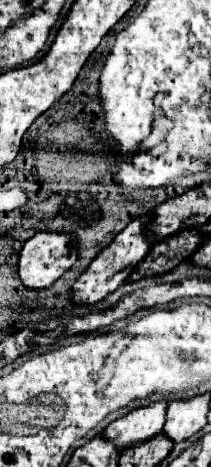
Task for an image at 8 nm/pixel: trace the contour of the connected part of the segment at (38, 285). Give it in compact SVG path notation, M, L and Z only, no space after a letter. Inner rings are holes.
M38 232L32 236L20 250L18 260L18 276L24 288L28 290L46 290L50 288L66 270L70 270L76 262L76 248L72 248L74 236L70 234L56 234L56 232Z

